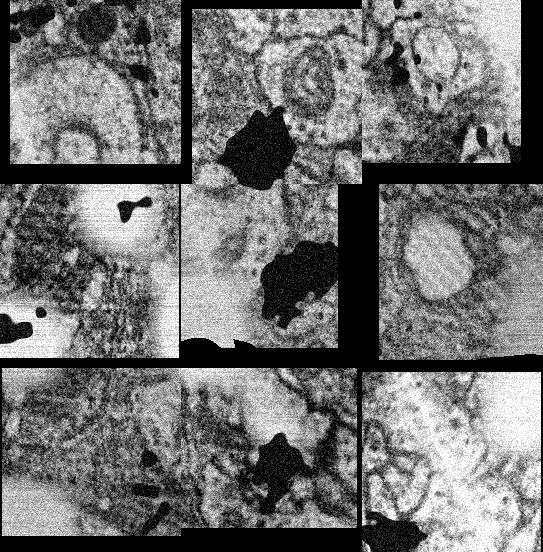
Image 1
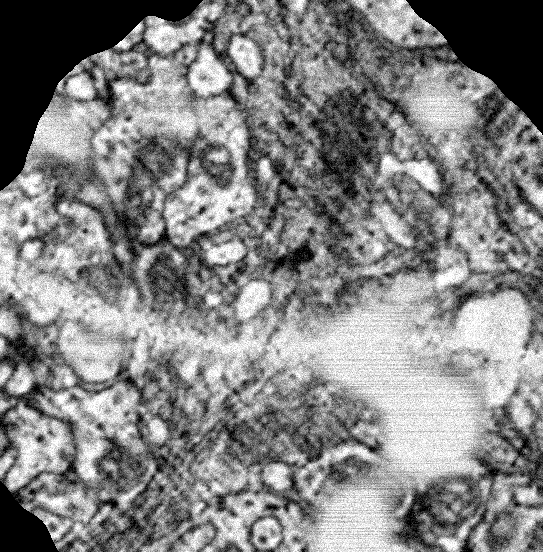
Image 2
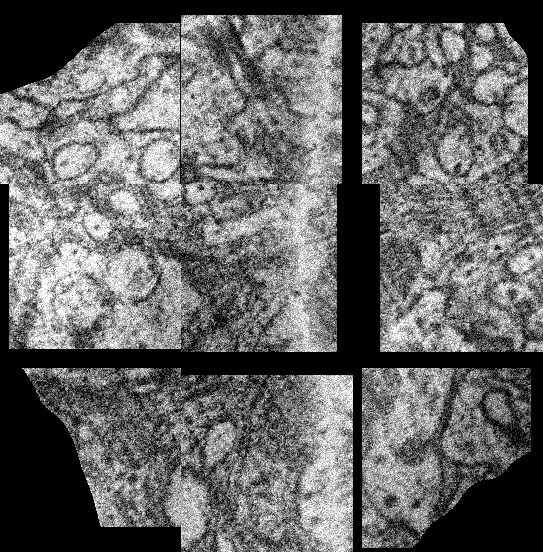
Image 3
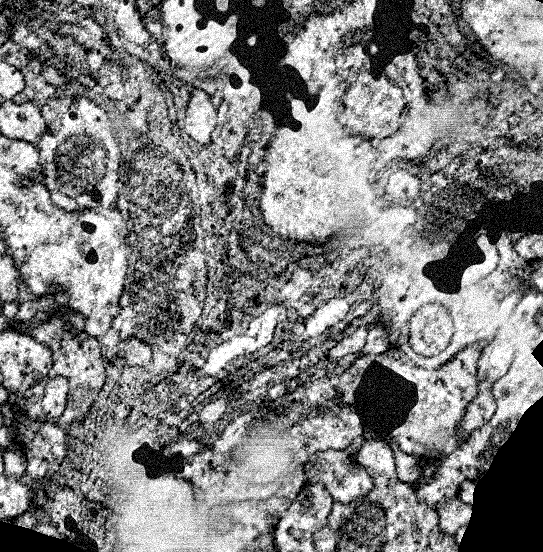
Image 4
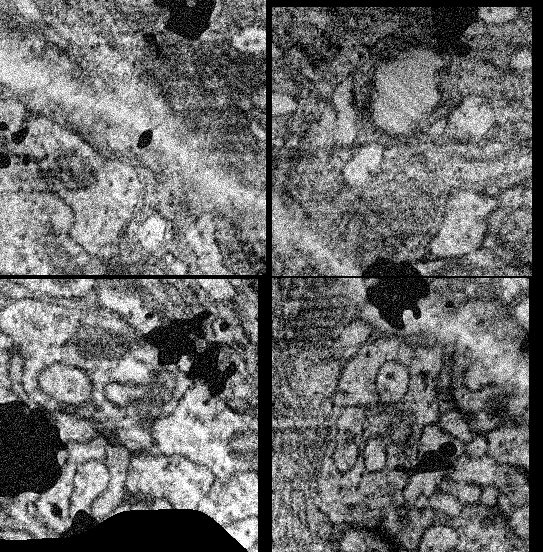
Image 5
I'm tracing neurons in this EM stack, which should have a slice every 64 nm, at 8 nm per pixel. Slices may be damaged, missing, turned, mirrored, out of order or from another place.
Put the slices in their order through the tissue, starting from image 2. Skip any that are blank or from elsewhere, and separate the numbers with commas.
2, 5, 3, 4, 1

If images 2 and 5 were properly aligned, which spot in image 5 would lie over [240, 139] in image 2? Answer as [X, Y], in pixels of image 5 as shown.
[78, 138]

